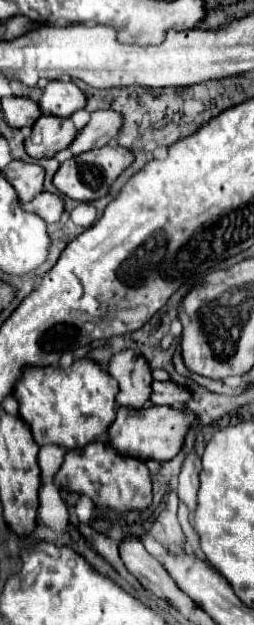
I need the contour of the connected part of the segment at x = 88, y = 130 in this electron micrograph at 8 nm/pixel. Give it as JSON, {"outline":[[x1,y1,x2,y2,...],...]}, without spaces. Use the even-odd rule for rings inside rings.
{"outline":[[94,111,86,127,76,135,68,147,72,155,80,155,98,147,104,147,120,131,122,117,116,111]]}

